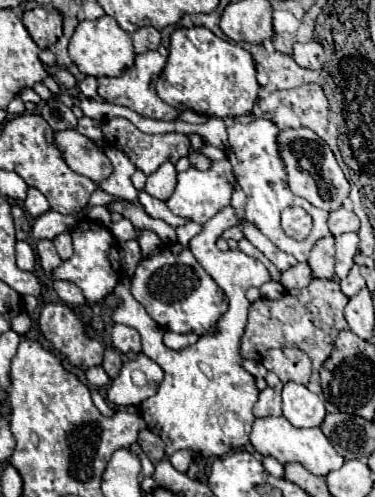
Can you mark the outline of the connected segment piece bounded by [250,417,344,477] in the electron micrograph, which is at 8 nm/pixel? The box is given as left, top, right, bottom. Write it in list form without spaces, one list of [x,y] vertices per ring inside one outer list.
[[[264,417],[264,419],[256,419],[254,425],[252,425],[250,443],[254,445],[254,449],[262,457],[274,457],[282,465],[288,465],[290,459],[292,459],[292,461],[298,461],[300,465],[304,465],[310,473],[322,475],[322,477],[328,471],[340,469],[342,463],[344,463],[344,459],[330,445],[330,441],[320,431],[320,427],[298,429],[298,427],[292,427],[292,423],[286,417]]]

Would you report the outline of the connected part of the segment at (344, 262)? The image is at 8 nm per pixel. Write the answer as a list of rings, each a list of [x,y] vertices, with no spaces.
[[[344,233],[336,237],[336,277],[342,279],[348,275],[350,267],[354,265],[352,257],[358,253],[358,235]]]

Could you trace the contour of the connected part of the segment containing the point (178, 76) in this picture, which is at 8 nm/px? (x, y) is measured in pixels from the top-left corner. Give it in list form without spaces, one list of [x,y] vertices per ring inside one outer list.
[[[184,15],[172,33],[168,63],[156,81],[158,97],[178,111],[192,109],[208,117],[250,115],[258,101],[260,85],[256,81],[256,65],[252,55],[226,39],[216,37],[206,27],[196,26]]]

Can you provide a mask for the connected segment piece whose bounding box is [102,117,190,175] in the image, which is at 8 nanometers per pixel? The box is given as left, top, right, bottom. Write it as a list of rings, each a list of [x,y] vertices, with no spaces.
[[[114,117],[110,121],[106,121],[102,125],[102,133],[104,133],[104,143],[106,147],[114,147],[118,151],[122,151],[124,155],[130,157],[130,161],[136,165],[136,169],[144,171],[146,175],[154,173],[162,163],[170,161],[176,163],[178,159],[186,157],[190,151],[190,141],[188,135],[180,135],[180,133],[166,133],[166,135],[146,135],[142,133],[136,125],[132,125],[128,119],[124,117]]]

